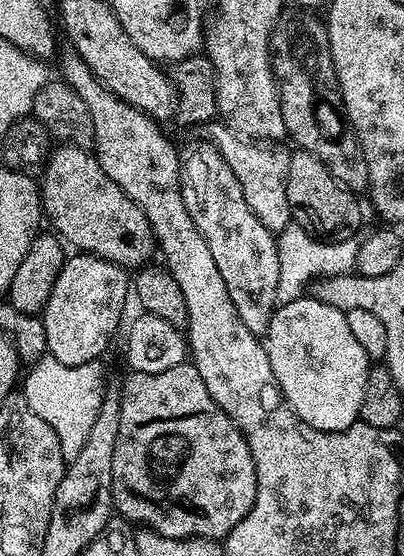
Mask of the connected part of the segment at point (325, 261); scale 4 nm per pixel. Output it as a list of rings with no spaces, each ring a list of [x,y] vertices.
[[[291,221],[277,238],[279,251],[279,280],[276,287],[277,305],[286,306],[294,302],[304,292],[305,283],[320,280],[323,277],[338,277],[354,272],[357,266],[359,247],[368,239],[370,230],[362,227],[355,235],[347,239],[327,241],[315,237],[297,222]]]

